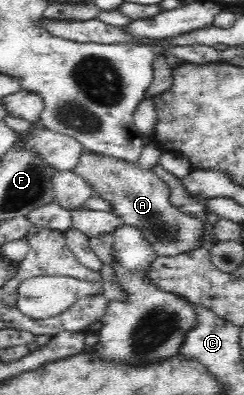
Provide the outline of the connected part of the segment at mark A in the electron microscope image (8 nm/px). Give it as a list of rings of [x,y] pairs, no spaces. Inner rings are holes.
[[[83,152],[72,169],[93,189],[96,196],[105,199],[121,221],[143,232],[143,237],[156,250],[157,257],[173,257],[203,247],[203,219],[186,214],[172,205],[170,190],[152,170],[116,157],[97,152]]]

